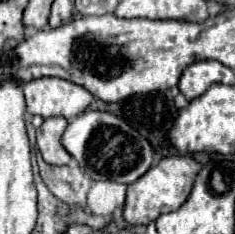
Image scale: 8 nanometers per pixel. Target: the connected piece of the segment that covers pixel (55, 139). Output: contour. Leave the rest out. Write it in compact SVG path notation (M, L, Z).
M51 116L37 130L37 148L43 154L45 162L63 166L71 160L71 154L61 144L61 136L63 136L65 128L67 128L67 118Z

